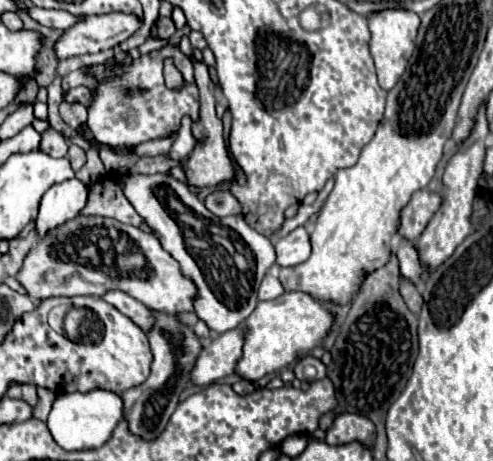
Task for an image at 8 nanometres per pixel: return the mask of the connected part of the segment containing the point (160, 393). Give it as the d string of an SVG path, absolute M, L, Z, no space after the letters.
M150 310L154 316L154 326L146 332L150 340L150 348L154 350L152 360L152 372L144 384L138 388L130 388L130 392L124 392L122 398L126 400L126 420L130 424L130 430L142 438L152 440L158 436L164 426L168 424L172 412L178 406L180 394L190 386L190 374L194 370L194 364L202 352L202 340L196 336L196 332L182 324L178 316L162 312L162 310Z

